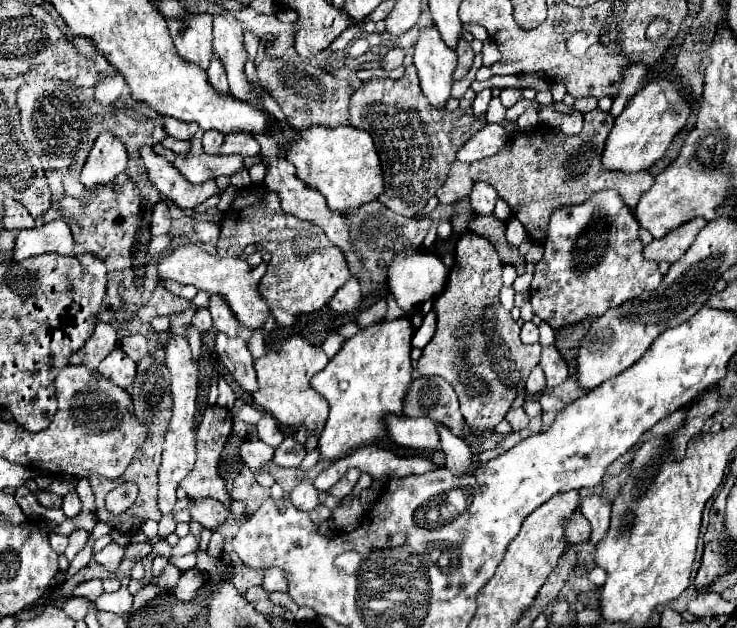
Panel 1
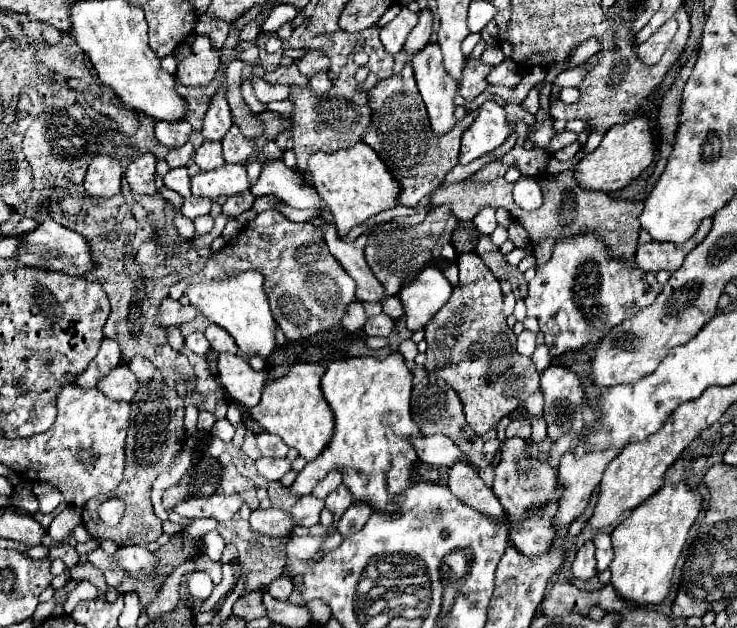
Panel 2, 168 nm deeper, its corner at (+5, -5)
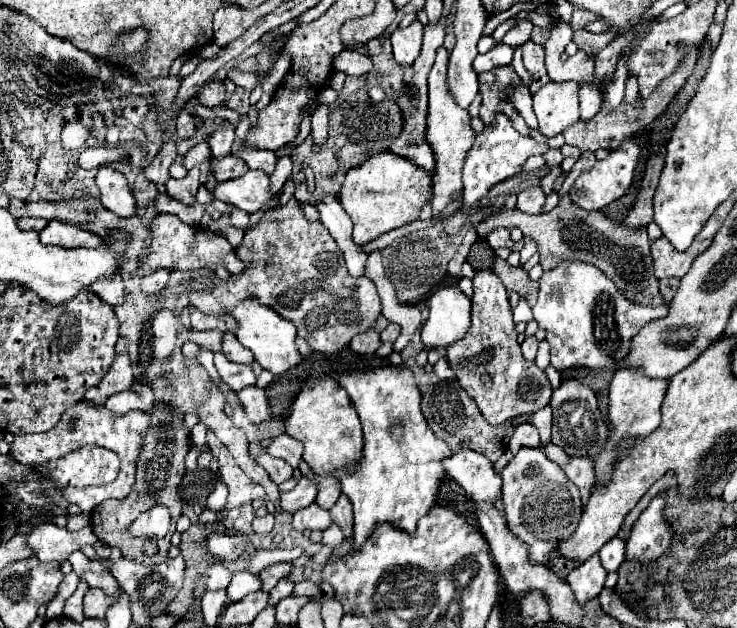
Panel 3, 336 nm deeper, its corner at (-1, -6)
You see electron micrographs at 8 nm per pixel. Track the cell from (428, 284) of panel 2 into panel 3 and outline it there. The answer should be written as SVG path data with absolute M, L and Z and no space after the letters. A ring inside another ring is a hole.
M438 288L426 304L430 310L428 322L422 326L422 342L426 348L448 348L466 336L472 302L460 292L460 288Z

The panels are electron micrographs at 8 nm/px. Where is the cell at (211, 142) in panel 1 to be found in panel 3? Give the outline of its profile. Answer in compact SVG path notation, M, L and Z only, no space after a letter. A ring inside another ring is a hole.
M226 156L222 160L212 160L210 162L212 170L214 170L214 178L218 182L224 182L224 180L232 180L236 176L242 176L246 174L246 164L242 164L242 160L234 158L234 156Z

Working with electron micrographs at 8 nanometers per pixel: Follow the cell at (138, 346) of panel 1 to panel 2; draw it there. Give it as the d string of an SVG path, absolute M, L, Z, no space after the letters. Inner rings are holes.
M142 355L132 357L132 359L128 361L128 367L130 367L132 373L138 377L140 383L150 381L150 379L154 377L154 373L156 373L156 367L154 367L146 357L142 357Z

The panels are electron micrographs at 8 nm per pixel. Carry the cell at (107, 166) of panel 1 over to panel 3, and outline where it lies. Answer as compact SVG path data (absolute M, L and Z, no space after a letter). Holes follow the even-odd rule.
M100 166L96 174L96 184L100 188L100 202L106 210L122 218L136 216L136 198L120 172L110 166Z

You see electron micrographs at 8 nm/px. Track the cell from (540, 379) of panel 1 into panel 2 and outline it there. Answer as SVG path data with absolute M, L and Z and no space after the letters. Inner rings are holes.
M534 391L528 399L526 399L526 409L528 409L528 415L542 415L542 409L544 409L544 395L542 391Z

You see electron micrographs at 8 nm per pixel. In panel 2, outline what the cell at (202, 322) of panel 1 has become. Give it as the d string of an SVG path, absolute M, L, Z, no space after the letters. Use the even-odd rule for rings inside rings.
M190 333L186 339L186 347L188 349L192 349L194 353L198 353L198 355L202 355L202 357L206 357L206 353L208 353L208 349L210 349L210 343L206 341L206 337L202 335L202 333Z

